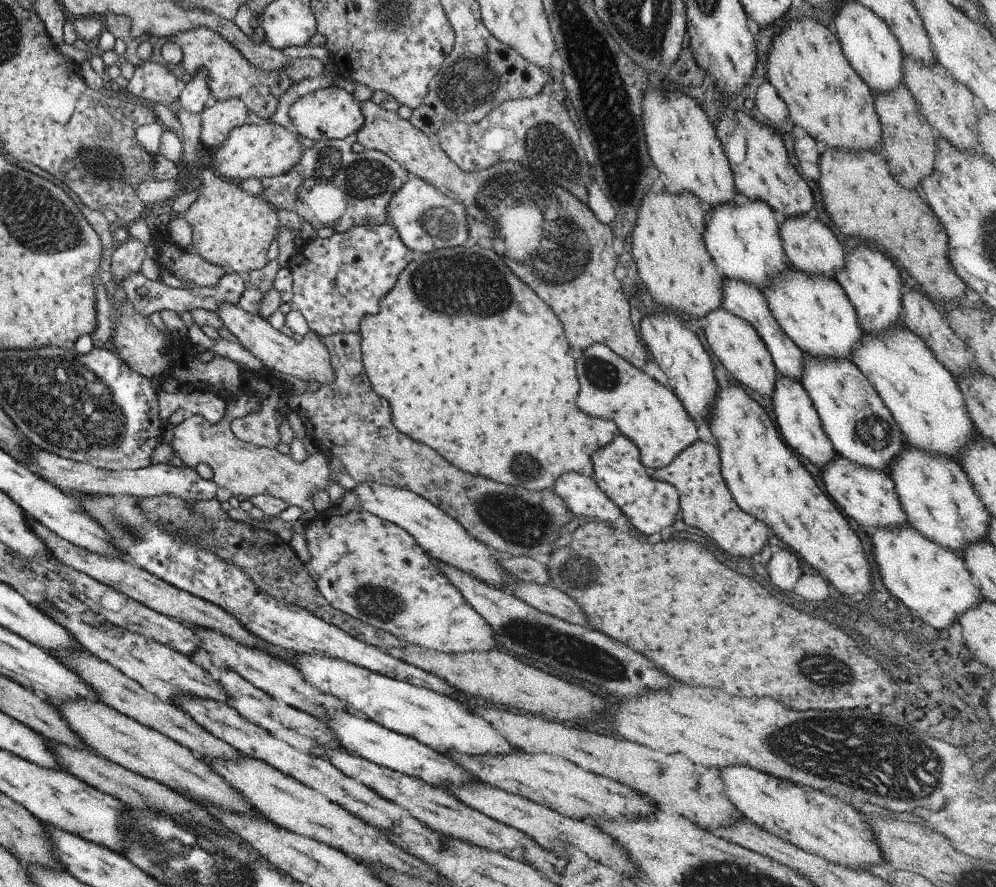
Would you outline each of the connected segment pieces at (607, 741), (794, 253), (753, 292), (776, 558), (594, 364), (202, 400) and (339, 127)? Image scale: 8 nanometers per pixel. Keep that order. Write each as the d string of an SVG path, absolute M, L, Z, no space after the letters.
M489 704L471 710L483 718L493 730L503 734L507 742L519 751L547 754L569 760L582 770L619 782L637 793L649 796L660 812L688 817L697 827L713 830L719 826L731 826L733 822L745 818L725 796L723 784L719 782L719 769L708 768L691 762L681 754L665 754L615 736L595 734L587 730L577 730L569 724L549 722L531 714L512 714L505 710L489 708Z
M813 213L797 216L797 218L780 218L779 239L789 266L795 270L801 270L803 274L815 274L834 279L837 270L843 270L845 266L845 254L833 232Z
M723 278L723 282L721 282L721 301L724 310L727 310L733 316L737 316L737 318L741 318L757 332L761 342L763 342L763 346L767 348L767 354L769 354L771 364L773 364L777 374L783 376L783 378L789 378L789 380L803 382L801 378L801 374L803 374L803 354L783 333L783 330L780 330L777 322L771 316L771 312L769 312L769 308L765 303L765 298L759 292L759 289L747 284L747 282L725 280Z
M780 546L781 548L771 556L767 564L767 574L777 588L791 590L797 578L801 577L801 568L804 569L804 566L799 558L795 558L789 550L785 550L785 546Z
M601 344L590 345L579 352L575 362L577 380L579 380L579 394L577 394L577 409L591 417L609 420L617 426L619 434L635 444L639 452L641 465L647 471L657 470L667 466L681 450L698 441L696 423L687 416L681 402L675 398L670 388L663 388L659 382L651 380L645 372L637 370Z
M198 388L185 392L185 394L168 394L157 391L158 416L162 423L162 436L159 442L170 444L172 440L172 429L174 426L168 424L168 417L180 409L185 416L198 415L207 423L216 424L223 416L226 405L215 396L214 391L206 388Z
M322 87L315 91L305 92L291 104L288 116L295 134L313 141L345 139L351 134L356 134L363 125L363 116L358 102L351 94L336 87Z

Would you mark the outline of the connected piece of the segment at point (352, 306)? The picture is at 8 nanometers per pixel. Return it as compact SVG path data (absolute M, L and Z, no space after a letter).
M389 222L351 226L351 230L334 232L329 238L317 237L315 240L305 240L299 248L294 248L287 269L292 279L291 307L303 316L308 330L318 337L336 333L358 333L361 318L365 314L377 314L381 298L396 284L398 275L415 255L401 243L397 232Z

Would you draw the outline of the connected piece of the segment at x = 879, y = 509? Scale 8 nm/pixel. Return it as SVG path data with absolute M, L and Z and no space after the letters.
M833 456L831 462L827 462L820 469L823 478L825 493L838 510L850 521L855 521L863 531L872 531L875 528L889 530L889 528L901 528L907 524L906 517L901 509L899 500L895 495L893 482L887 471L873 470L865 466L857 466L853 462L847 462L841 456Z

